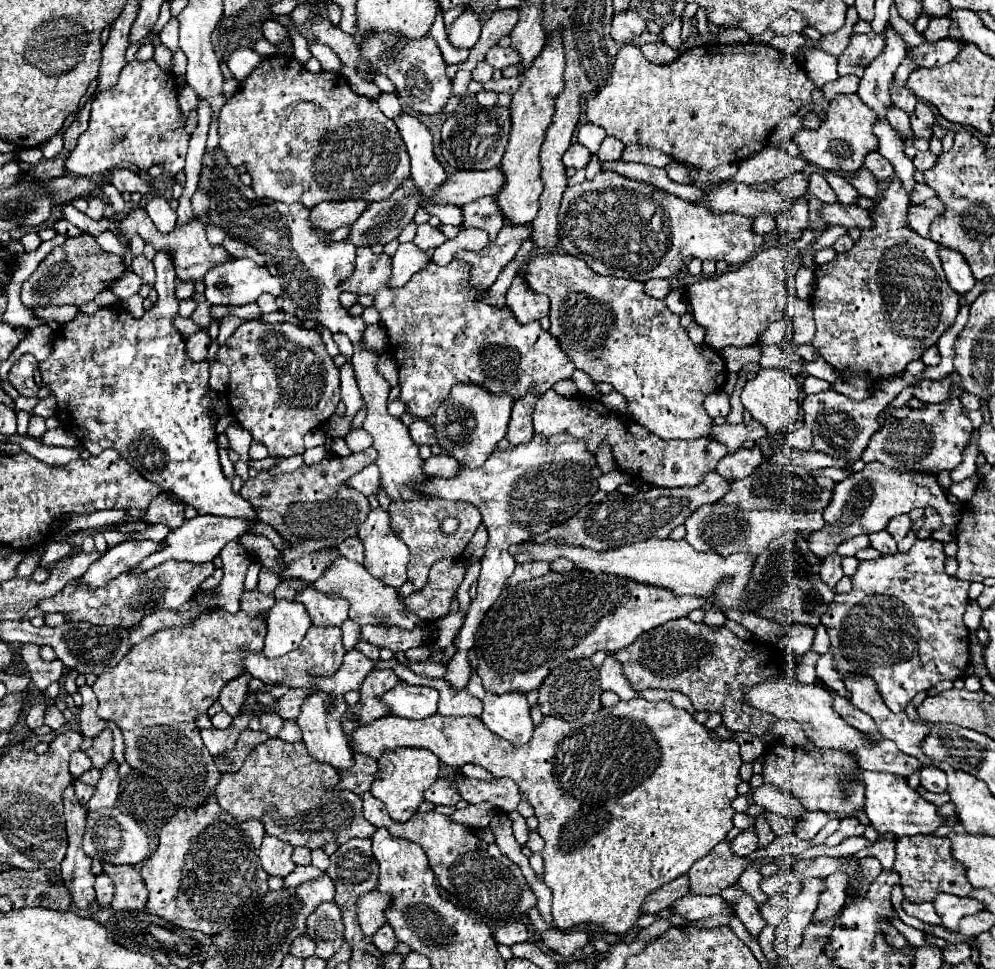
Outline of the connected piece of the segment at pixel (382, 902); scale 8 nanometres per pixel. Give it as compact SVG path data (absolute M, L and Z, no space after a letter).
M376 891L360 895L360 899L356 903L356 907L358 907L356 919L366 935L366 941L372 941L372 935L376 933L376 929L386 923L384 909L388 907L388 901L390 901L388 895L376 893Z

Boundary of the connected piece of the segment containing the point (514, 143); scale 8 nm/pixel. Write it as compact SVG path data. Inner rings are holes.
M554 33L550 41L546 43L546 47L542 49L542 53L532 63L532 67L522 73L522 85L514 93L514 99L510 105L512 131L508 137L508 147L504 151L502 163L500 163L500 171L504 171L504 187L500 187L494 199L504 219L516 225L530 225L538 215L538 197L542 193L538 153L544 139L544 131L550 125L552 115L554 115L554 99L564 89L562 71L564 71L562 39L558 33Z

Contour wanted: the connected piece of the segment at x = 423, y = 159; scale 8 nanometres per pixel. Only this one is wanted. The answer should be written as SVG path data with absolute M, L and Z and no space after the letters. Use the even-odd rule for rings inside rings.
M402 113L400 117L396 117L394 123L400 129L400 135L410 153L412 179L416 187L426 195L432 195L436 187L444 181L446 171L434 155L430 129L418 117L412 117L408 113Z

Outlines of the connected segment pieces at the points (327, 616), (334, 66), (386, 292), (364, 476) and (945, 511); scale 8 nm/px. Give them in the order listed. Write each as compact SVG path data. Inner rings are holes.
M314 587L304 589L300 595L296 595L294 601L302 603L306 607L312 623L318 627L326 627L326 625L340 627L348 619L346 599L332 599L320 591L316 591Z
M310 41L308 47L312 51L312 57L316 57L320 61L322 71L330 71L330 73L340 73L342 71L342 63L340 63L338 55L332 49L322 47L320 43L314 43L314 41Z
M358 247L354 273L344 283L340 283L340 291L374 297L374 307L380 315L382 327L388 333L390 349L394 349L392 355L398 365L402 389L400 401L406 405L408 413L418 419L432 417L440 403L448 399L452 387L458 383L480 385L494 395L510 395L516 401L528 393L546 393L558 381L570 379L576 369L566 353L560 349L558 341L548 331L542 331L538 321L522 325L514 319L512 311L506 305L488 305L486 301L482 301L482 295L486 295L488 291L472 287L468 283L468 275L470 267L464 263L464 259L454 259L444 267L430 261L422 271L414 273L404 287L388 287L388 281L392 277L392 257L386 253L376 255L370 247Z
M372 463L368 467L364 467L360 473L356 473L354 477L350 477L348 485L358 489L360 493L364 493L366 497L370 495L378 495L380 493L380 473L378 473L378 467Z
M872 461L862 471L852 473L848 479L836 483L832 501L824 509L826 527L810 533L810 537L808 537L810 549L820 559L824 559L826 555L836 551L838 543L842 543L850 537L862 535L862 533L882 531L892 517L910 513L910 509L914 509L914 507L922 507L922 509L934 507L940 513L942 523L950 529L954 529L960 519L960 505L954 505L948 501L948 495L938 485L936 475L924 475L918 471L898 471L898 469L886 467L880 461Z

